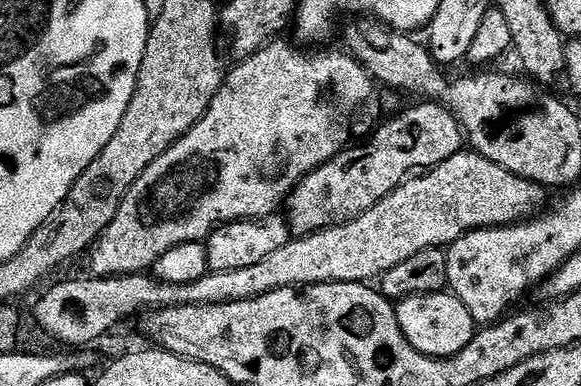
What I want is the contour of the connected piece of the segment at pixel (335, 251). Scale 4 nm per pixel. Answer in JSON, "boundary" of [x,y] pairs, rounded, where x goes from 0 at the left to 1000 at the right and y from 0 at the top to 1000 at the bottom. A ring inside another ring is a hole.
{"boundary":[[[816,389],[783,394],[768,420],[738,435],[728,451],[711,453],[688,484],[675,495],[657,523],[651,523],[630,554],[594,580],[578,580],[573,591],[556,591],[551,601],[511,609],[496,624],[485,648],[465,658],[444,679],[444,689],[417,689],[417,699],[367,705],[360,699],[341,731],[301,736],[269,723],[262,710],[229,710],[225,715],[160,715],[146,712],[146,725],[110,725],[96,736],[69,777],[62,798],[62,829],[96,881],[112,881],[117,896],[158,896],[191,850],[205,845],[212,829],[239,821],[260,808],[263,798],[286,793],[327,793],[329,788],[394,788],[404,777],[429,777],[480,746],[506,746],[525,736],[623,736],[645,728],[685,679],[713,668],[719,648],[735,642],[764,642],[781,624],[793,622],[804,601],[823,591],[861,591],[866,580],[900,575],[928,552],[931,479],[921,477],[897,456],[886,456],[878,440],[824,404]]]}

